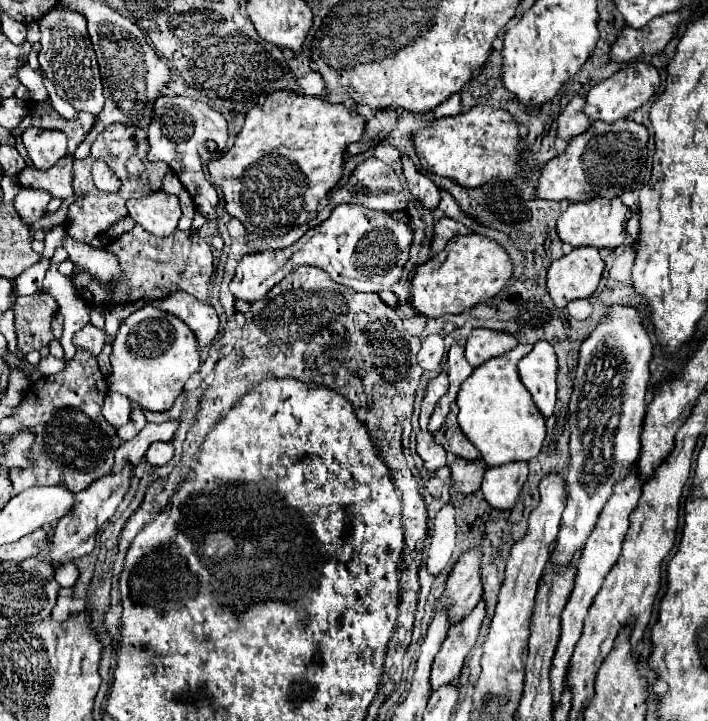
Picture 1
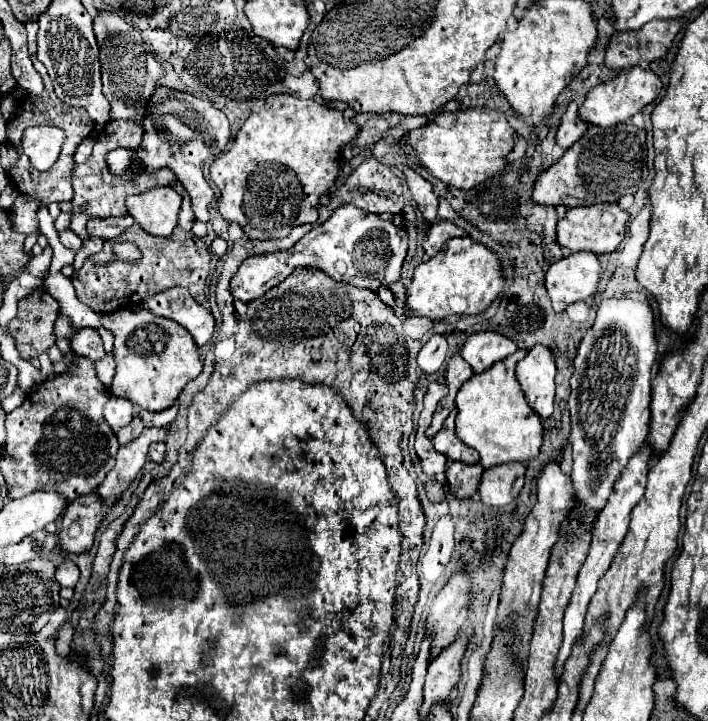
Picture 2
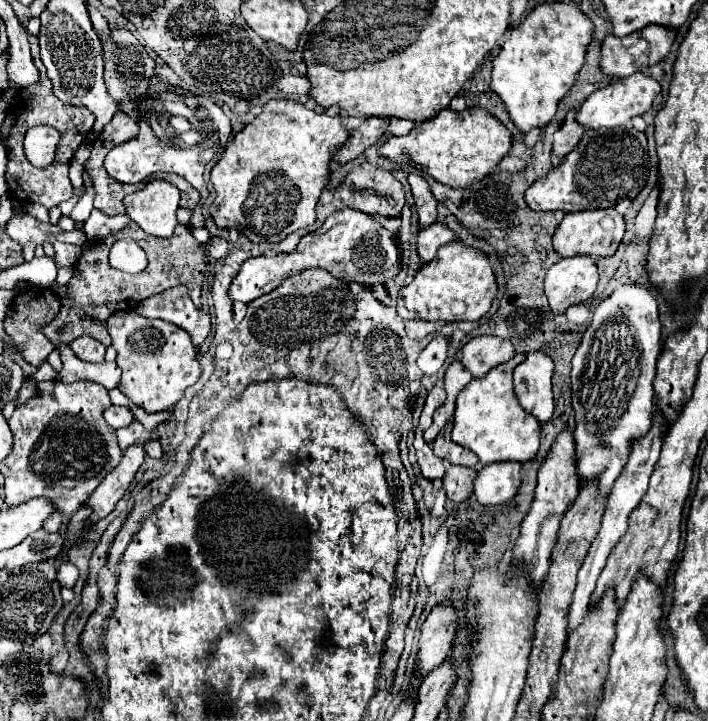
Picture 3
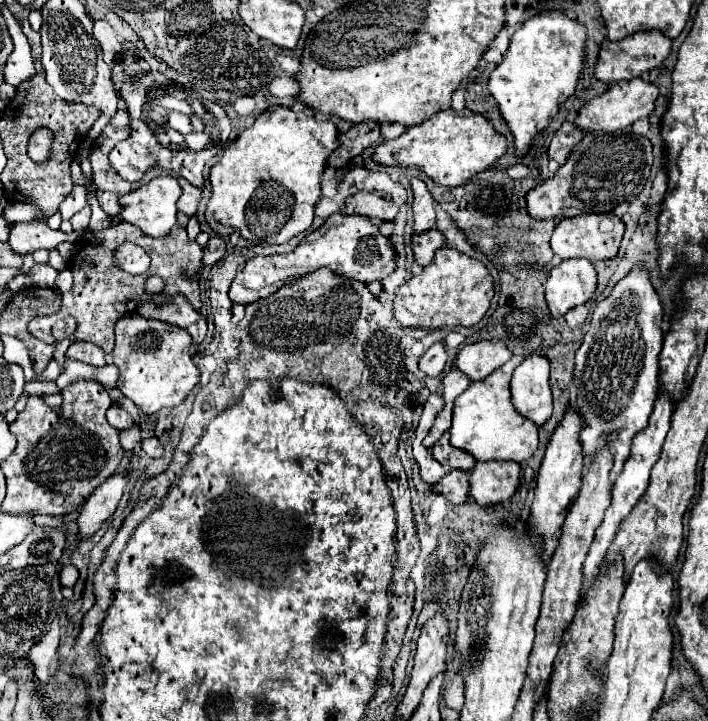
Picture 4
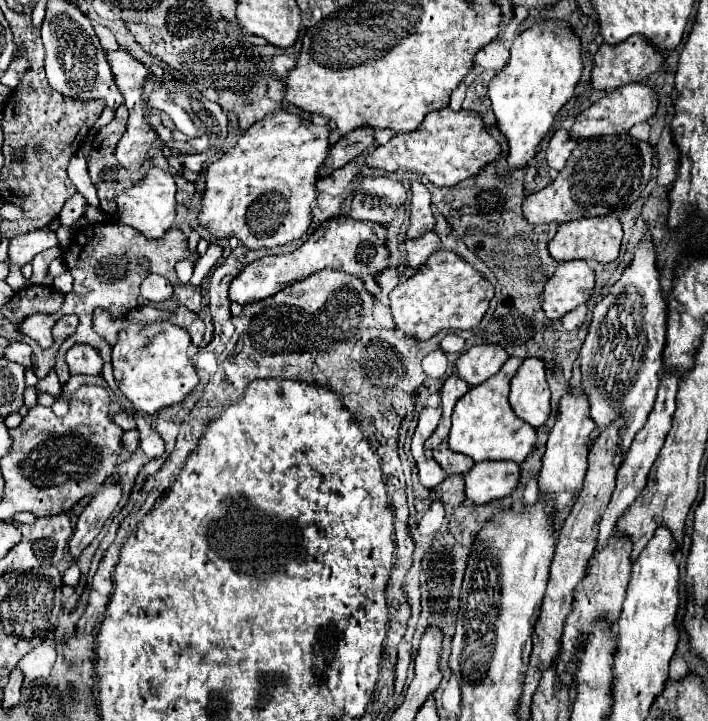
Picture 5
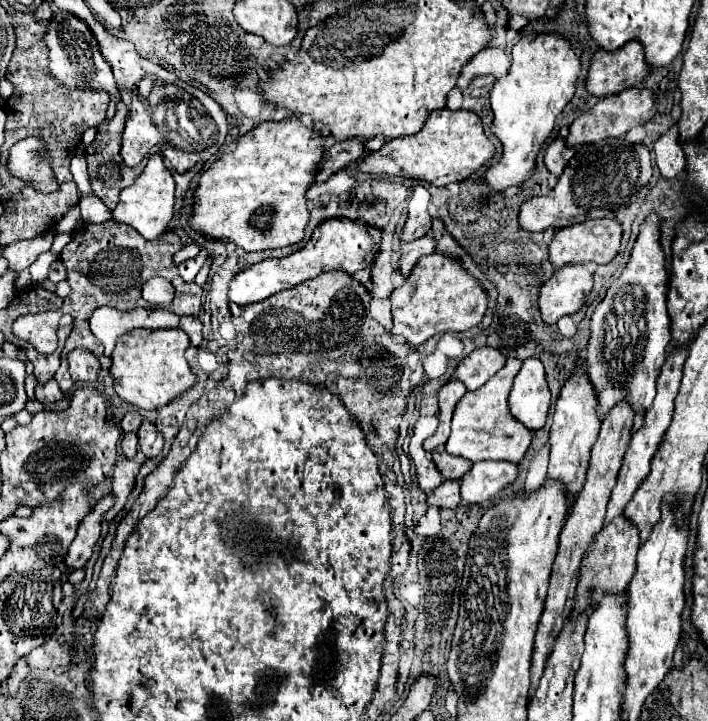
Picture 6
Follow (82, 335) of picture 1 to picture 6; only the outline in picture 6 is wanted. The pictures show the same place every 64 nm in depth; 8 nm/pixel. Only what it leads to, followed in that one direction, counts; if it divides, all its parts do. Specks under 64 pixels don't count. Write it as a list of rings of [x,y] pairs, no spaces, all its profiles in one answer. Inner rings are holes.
[[[76,348],[68,354],[68,364],[70,364],[70,374],[74,382],[96,382],[100,362],[98,358],[84,348]]]

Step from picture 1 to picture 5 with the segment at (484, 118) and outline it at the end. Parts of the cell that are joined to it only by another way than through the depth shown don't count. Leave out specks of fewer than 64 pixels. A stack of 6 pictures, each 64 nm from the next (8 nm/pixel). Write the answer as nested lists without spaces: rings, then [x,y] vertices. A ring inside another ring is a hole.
[[[442,108],[430,112],[424,118],[424,124],[414,132],[396,134],[388,144],[378,146],[372,154],[366,156],[366,162],[374,168],[386,172],[418,172],[424,174],[434,186],[456,186],[458,182],[478,174],[486,164],[500,156],[500,144],[490,136],[482,118],[468,110],[454,112],[452,108]]]

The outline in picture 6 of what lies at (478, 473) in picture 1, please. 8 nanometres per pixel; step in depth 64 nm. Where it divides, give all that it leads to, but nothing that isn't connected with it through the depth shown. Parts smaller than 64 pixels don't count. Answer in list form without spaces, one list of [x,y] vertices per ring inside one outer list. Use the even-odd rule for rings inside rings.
[[[444,480],[428,494],[428,506],[456,508],[460,504],[460,480]]]

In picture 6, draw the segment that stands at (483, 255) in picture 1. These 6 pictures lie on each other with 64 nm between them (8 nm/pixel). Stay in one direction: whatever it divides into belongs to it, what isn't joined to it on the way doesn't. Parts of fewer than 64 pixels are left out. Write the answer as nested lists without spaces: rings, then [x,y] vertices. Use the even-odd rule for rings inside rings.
[[[434,252],[418,260],[406,282],[390,294],[390,302],[394,316],[392,334],[400,334],[408,344],[418,346],[438,332],[464,332],[478,326],[488,308],[488,292],[458,260]]]

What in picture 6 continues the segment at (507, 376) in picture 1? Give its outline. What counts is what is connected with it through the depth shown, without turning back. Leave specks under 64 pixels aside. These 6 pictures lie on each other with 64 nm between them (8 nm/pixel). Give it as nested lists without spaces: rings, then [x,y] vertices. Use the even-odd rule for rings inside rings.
[[[506,360],[506,366],[492,376],[482,388],[474,392],[466,392],[466,396],[456,404],[454,410],[454,420],[452,420],[452,434],[446,442],[446,450],[456,456],[464,456],[472,462],[480,460],[508,460],[518,464],[530,442],[532,442],[532,432],[518,422],[510,410],[508,410],[508,394],[512,388],[512,380],[518,374],[522,362],[520,360]]]

